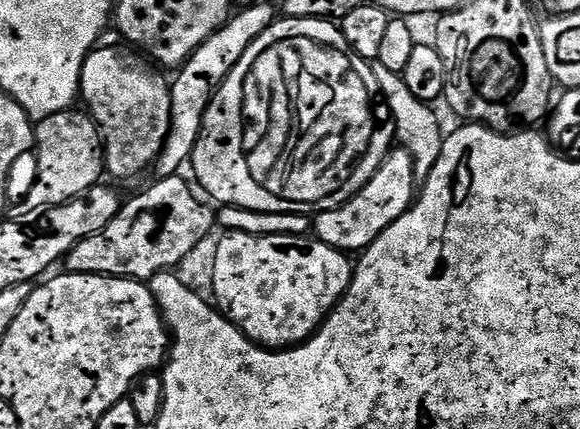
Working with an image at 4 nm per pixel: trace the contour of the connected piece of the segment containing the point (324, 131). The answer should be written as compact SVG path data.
M318 18L277 20L275 25L271 25L266 32L258 35L258 39L250 43L250 47L246 47L246 55L238 59L238 63L222 83L219 93L212 97L210 107L206 111L204 129L200 132L200 138L192 152L191 164L196 165L197 182L195 181L195 184L201 190L204 188L210 196L217 197L224 205L237 205L243 209L263 213L315 215L335 209L337 205L345 205L355 193L360 193L362 187L366 187L366 183L380 170L381 165L394 148L396 125L392 122L392 115L388 111L387 104L382 103L377 93L375 68L361 59L350 47L350 43L346 43L339 24Z

